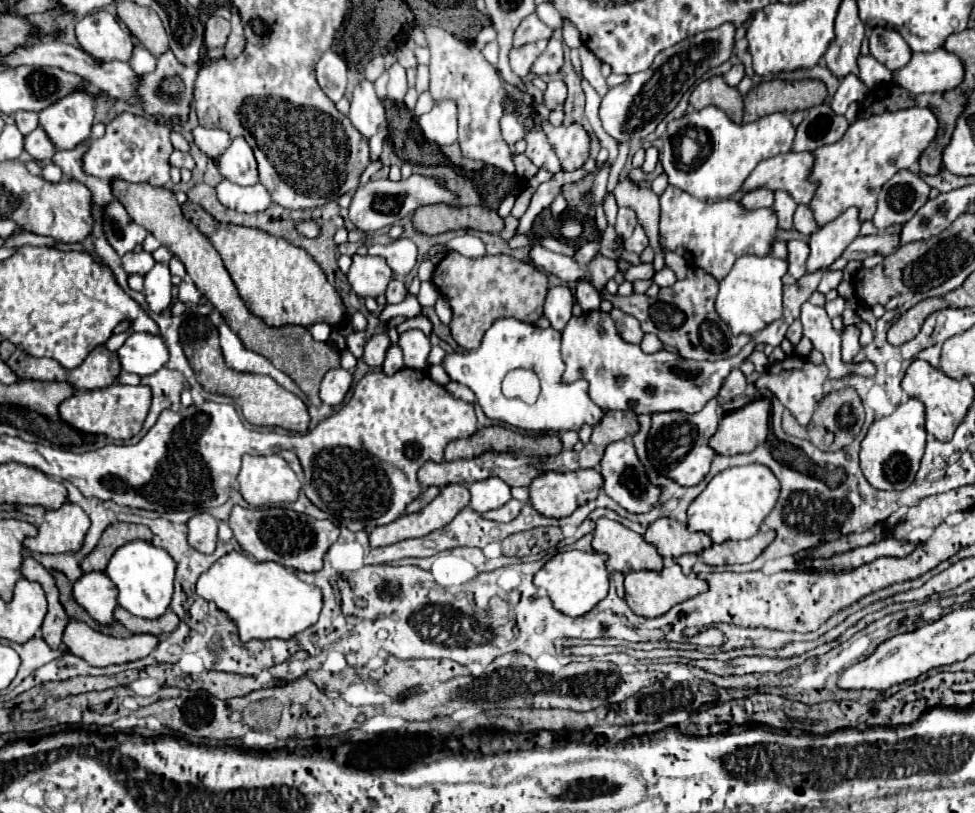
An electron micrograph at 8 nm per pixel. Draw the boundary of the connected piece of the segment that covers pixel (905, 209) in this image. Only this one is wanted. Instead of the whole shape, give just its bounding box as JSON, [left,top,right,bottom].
[873,170,929,230]

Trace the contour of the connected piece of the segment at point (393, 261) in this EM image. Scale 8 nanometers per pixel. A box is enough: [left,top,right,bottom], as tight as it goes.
[369,238,417,276]

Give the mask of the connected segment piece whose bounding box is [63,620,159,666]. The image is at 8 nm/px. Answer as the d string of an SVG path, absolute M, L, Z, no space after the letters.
M69 620L65 634L63 634L63 644L71 654L83 658L91 666L111 666L111 664L123 664L123 662L145 658L147 654L151 654L151 650L155 650L155 646L159 644L159 638L153 634L139 634L139 636L133 634L129 638L113 638L113 636L107 636L89 628L85 622Z

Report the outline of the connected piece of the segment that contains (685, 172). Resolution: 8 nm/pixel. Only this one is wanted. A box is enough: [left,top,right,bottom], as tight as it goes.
[661,106,795,200]

